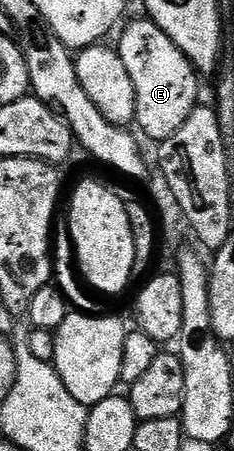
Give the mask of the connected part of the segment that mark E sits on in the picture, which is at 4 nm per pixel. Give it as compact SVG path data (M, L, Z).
M142 20L122 26L124 29L119 37L117 52L135 92L134 124L144 132L145 138L158 143L164 141L195 108L200 100L200 78L173 39L169 39L169 35L165 35L155 21Z

